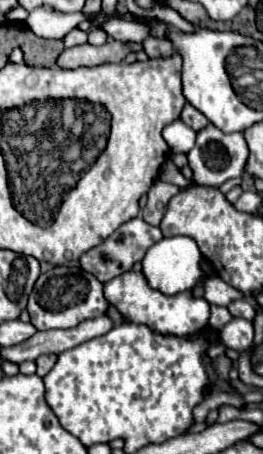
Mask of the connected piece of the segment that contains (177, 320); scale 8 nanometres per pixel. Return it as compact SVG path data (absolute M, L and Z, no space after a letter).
M127 271L127 273L115 277L113 281L107 281L105 297L109 297L109 303L113 307L117 307L131 323L149 325L157 333L185 335L185 333L197 333L201 329L207 329L209 303L203 297L195 299L191 293L177 293L177 297L165 297L163 293L149 289L143 273Z

